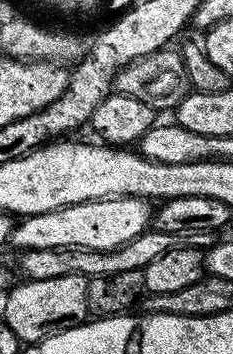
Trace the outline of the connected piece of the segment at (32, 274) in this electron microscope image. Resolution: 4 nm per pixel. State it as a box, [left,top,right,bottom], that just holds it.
[16,229,215,281]

